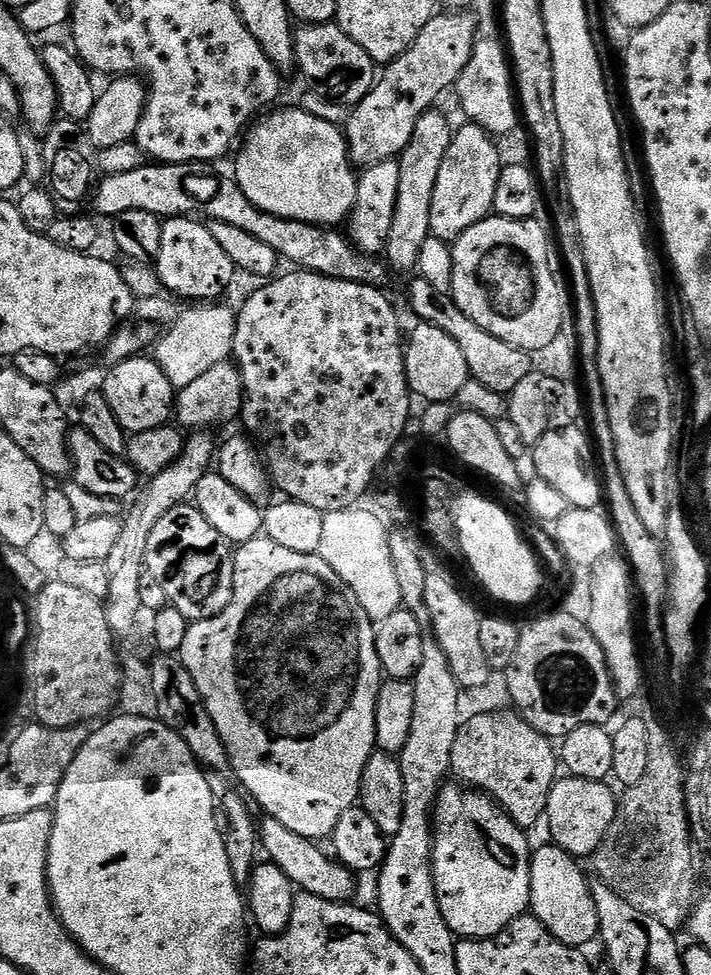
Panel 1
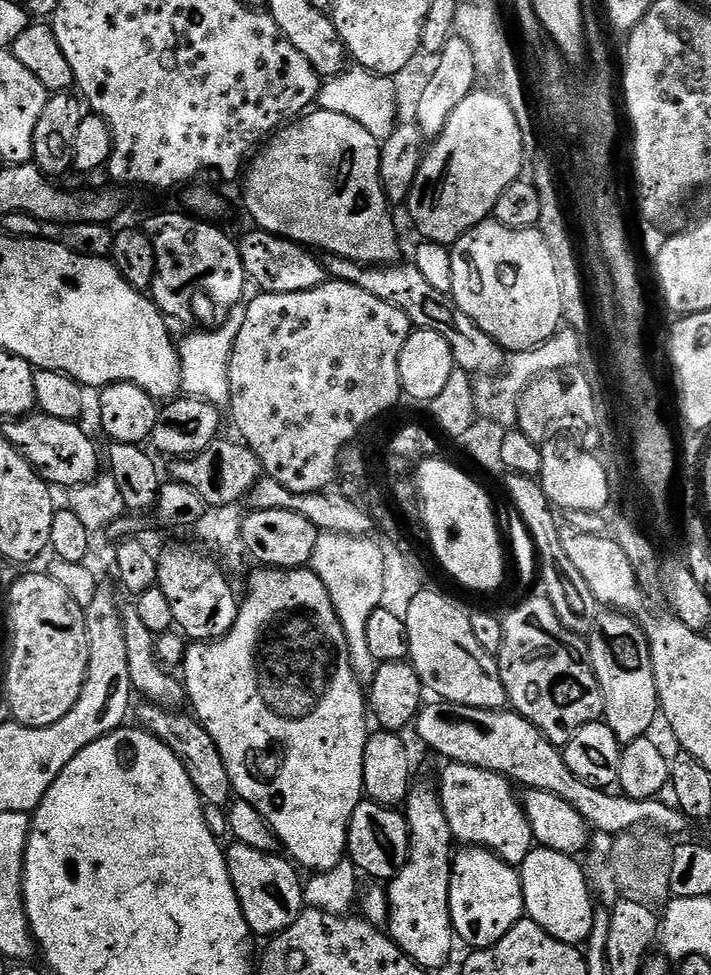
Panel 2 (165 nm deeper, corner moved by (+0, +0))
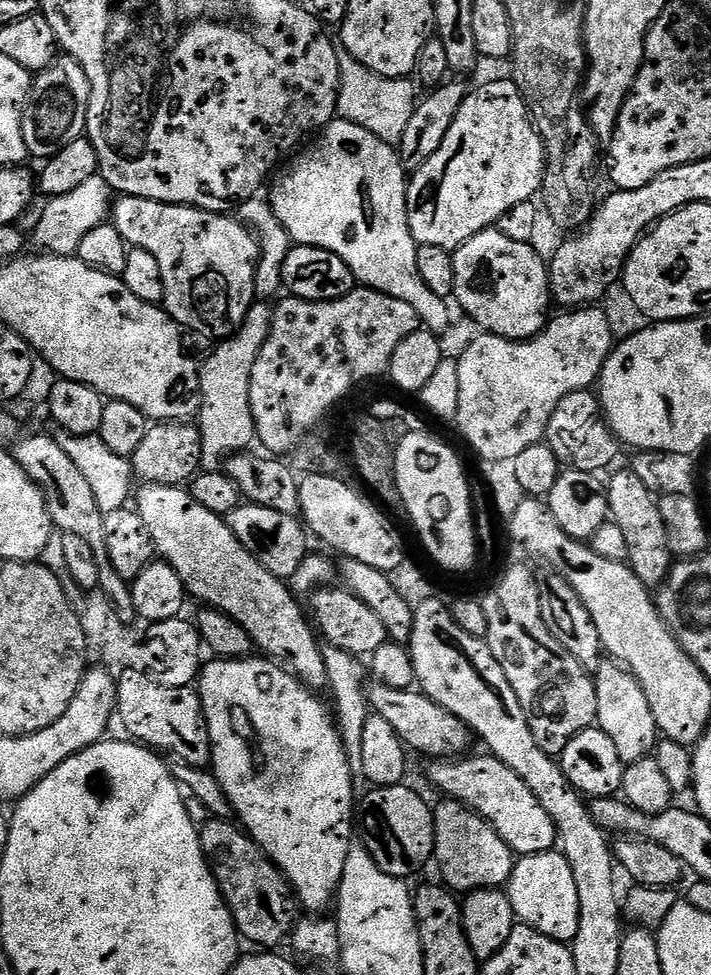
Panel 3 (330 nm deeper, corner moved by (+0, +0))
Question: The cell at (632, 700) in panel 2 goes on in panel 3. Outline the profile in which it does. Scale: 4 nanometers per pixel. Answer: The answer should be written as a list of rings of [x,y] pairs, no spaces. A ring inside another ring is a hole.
[[[604,658],[594,669],[594,679],[598,698],[596,724],[610,738],[610,742],[614,742],[618,758],[622,758],[625,766],[649,759],[656,751],[658,729],[650,710],[650,702],[646,702],[646,690],[642,690],[638,678],[634,678],[634,674],[623,663]]]

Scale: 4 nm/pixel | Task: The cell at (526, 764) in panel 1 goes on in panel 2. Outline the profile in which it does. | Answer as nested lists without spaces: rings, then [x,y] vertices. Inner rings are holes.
[[[451,762],[443,765],[438,791],[440,805],[450,822],[453,841],[460,846],[486,848],[507,864],[519,866],[532,853],[534,841],[530,822],[524,813],[521,797],[513,781],[502,774],[482,770],[478,766],[466,766]],[[513,788],[513,789],[512,789]]]

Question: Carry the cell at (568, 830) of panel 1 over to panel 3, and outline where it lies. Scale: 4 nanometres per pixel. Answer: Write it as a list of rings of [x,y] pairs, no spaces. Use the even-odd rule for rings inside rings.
[[[483,754],[484,756],[472,755],[465,755],[455,762],[429,763],[432,765],[428,768],[428,776],[432,779],[433,786],[441,788],[445,797],[458,800],[465,808],[471,808],[473,812],[478,813],[504,839],[506,846],[512,848],[517,857],[533,856],[534,854],[553,851],[558,844],[556,826],[550,818],[550,814],[546,814],[546,810],[542,810],[538,798],[534,798],[530,786],[526,786],[526,782],[522,782],[522,778],[518,778],[518,774],[514,774],[514,770],[507,768],[495,756],[491,754]]]

